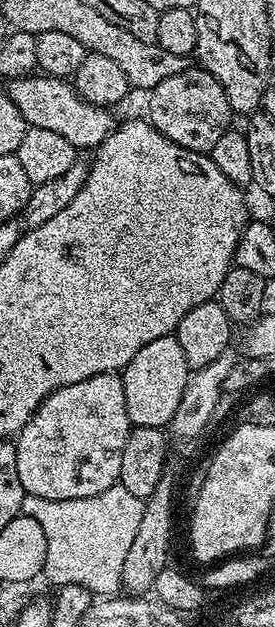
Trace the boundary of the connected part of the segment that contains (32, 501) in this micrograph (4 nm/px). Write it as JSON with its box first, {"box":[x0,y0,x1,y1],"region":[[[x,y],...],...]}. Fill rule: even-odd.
{"box":[21,482,143,596],"region":[[[118,482],[112,488],[103,490],[103,494],[95,494],[91,498],[52,500],[26,495],[21,510],[24,515],[35,518],[35,522],[43,526],[43,534],[47,534],[44,579],[49,579],[53,586],[87,586],[89,592],[99,596],[112,596],[122,591],[123,558],[127,558],[127,550],[131,550],[131,541],[139,531],[139,521],[143,519],[143,501],[135,498],[131,490]]]}

